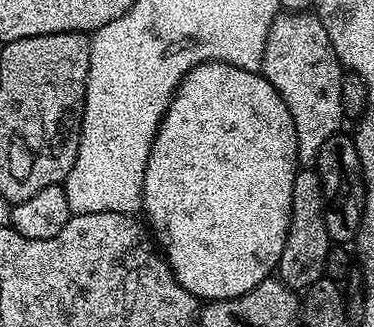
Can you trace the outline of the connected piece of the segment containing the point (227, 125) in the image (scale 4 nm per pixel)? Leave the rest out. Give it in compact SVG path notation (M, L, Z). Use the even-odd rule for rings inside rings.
M210 61L200 63L184 75L180 85L176 87L176 93L172 95L160 129L156 131L150 158L146 162L142 212L143 215L148 215L147 227L154 233L155 243L162 249L162 255L172 268L174 278L178 278L178 282L191 296L204 302L238 298L246 294L246 290L254 290L258 282L269 279L277 271L282 258L282 246L286 246L286 234L290 226L294 178L298 171L297 150L294 119L291 118L286 103L279 97L274 86L259 71L239 69L238 66L224 64L222 61Z

